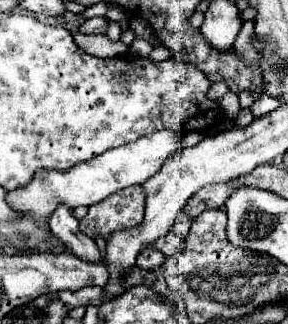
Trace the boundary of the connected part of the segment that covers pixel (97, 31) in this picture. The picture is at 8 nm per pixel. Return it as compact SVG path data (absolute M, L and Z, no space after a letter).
M94 17L94 19L86 19L82 25L80 25L80 33L82 35L102 35L108 27L108 19L104 17Z

